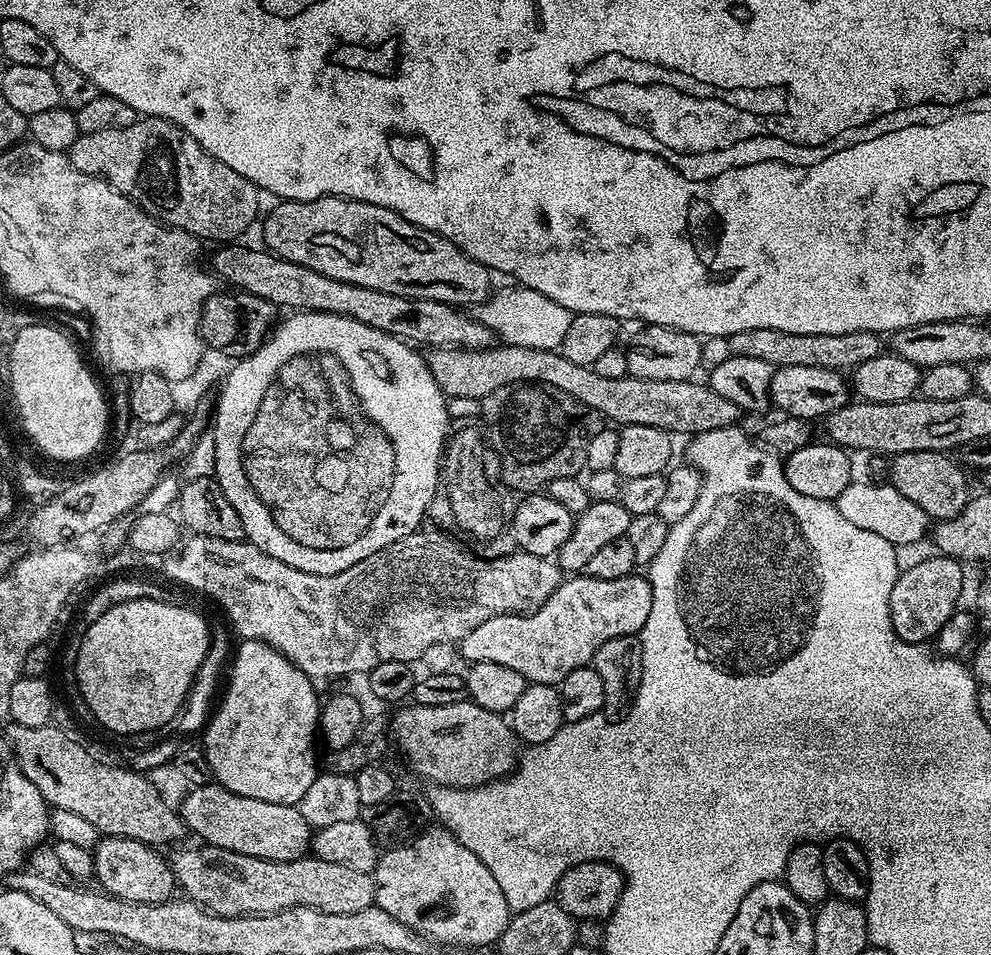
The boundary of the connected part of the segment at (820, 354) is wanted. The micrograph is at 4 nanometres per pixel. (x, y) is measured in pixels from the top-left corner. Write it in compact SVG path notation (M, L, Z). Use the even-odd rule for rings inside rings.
M759 328L742 330L727 337L728 351L742 358L759 358L761 362L770 362L773 369L786 366L822 366L835 372L844 372L856 368L862 362L881 355L881 337L875 332L847 332L846 334L790 334L782 330Z

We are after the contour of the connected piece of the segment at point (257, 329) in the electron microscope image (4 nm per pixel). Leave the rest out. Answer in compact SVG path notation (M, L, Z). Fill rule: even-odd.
M217 290L202 306L200 337L209 349L231 358L243 358L254 353L267 339L278 320L275 304L239 290Z

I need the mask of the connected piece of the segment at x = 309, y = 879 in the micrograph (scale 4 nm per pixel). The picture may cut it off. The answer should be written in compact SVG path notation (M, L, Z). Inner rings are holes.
M201 843L199 847L177 847L177 852L170 856L172 872L179 891L215 916L261 916L296 907L328 914L356 914L375 905L375 877L368 872L313 856L278 862L231 852L217 844Z

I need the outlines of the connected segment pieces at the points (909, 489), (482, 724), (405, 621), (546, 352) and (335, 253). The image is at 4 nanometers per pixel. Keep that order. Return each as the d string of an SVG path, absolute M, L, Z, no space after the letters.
M914 450L891 457L890 464L892 488L898 490L902 498L910 498L910 502L914 502L914 506L918 506L918 510L925 512L933 521L953 520L964 512L970 499L968 480L964 477L965 469L951 455L930 450Z
M463 700L462 702L450 702L450 706L422 706L415 702L409 703L407 706L401 707L395 717L394 715L390 720L390 732L394 737L394 744L400 747L400 752L402 755L408 759L408 764L421 776L424 780L429 780L429 785L439 786L442 788L477 788L483 784L489 784L491 780L501 780L504 776L507 776L509 772L515 769L518 763L518 748L516 752L516 747L518 747L518 741L515 732L512 730L512 725L507 719L499 712L491 712L486 710L482 706L478 706L473 702L473 700Z
M417 530L410 533L409 536L398 538L398 542L390 542L390 546L370 554L370 558L362 558L362 562L350 566L345 572L325 576L303 572L294 566L286 566L286 562L278 562L278 558L270 558L270 554L258 550L253 544L244 540L219 540L192 534L187 537L188 541L185 539L179 545L175 554L169 555L163 561L163 563L165 562L164 572L170 579L177 580L178 583L185 584L186 587L193 588L196 592L205 592L210 599L217 600L224 607L229 622L236 627L237 637L257 640L278 650L294 666L298 666L298 670L302 670L316 682L332 680L335 676L356 676L359 672L360 675L367 674L370 670L374 670L374 666L378 666L382 662L416 662L423 652L430 651L435 644L455 645L462 638L466 638L466 634L470 634L470 630L474 630L474 626L482 626L482 622L490 622L490 618L533 612L534 609L544 605L546 598L550 598L550 594L554 594L556 587L562 582L562 569L555 559L517 550L502 560L484 560L475 551L465 547L461 541L439 530L424 531Z
M505 343L483 350L430 348L427 349L426 359L430 374L434 374L434 380L445 397L456 402L479 402L494 394L494 390L502 390L502 386L511 384L545 384L570 394L570 398L578 398L578 402L598 410L605 421L616 426L658 426L658 430L673 434L695 434L731 428L739 425L742 419L740 408L727 398L722 398L722 394L714 394L707 383L696 384L695 379L651 380L630 375L602 378L602 374L592 368L578 366L578 362L570 362L570 358L551 348Z
M323 196L317 200L280 200L277 208L265 215L263 247L274 256L318 270L326 278L366 286L366 290L382 290L382 294L402 294L402 298L426 298L453 306L479 306L492 295L493 273L484 264L470 258L454 242L425 228L406 222L398 214L382 206L361 200L347 200L341 196Z

